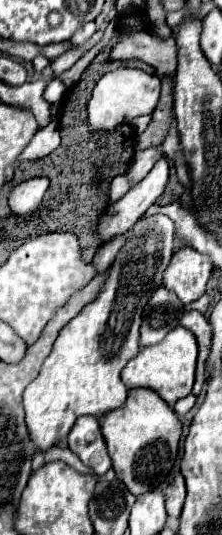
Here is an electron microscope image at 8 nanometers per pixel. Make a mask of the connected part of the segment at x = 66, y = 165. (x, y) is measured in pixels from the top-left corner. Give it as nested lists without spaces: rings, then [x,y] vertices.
[[[106,52],[98,54],[88,68],[84,70],[80,82],[66,94],[62,118],[60,118],[60,134],[62,134],[62,146],[56,148],[50,156],[36,160],[36,162],[22,162],[20,164],[20,174],[46,174],[50,178],[50,190],[52,190],[52,206],[56,208],[56,224],[54,232],[74,232],[80,240],[82,248],[82,260],[92,262],[98,242],[94,240],[92,230],[98,224],[98,218],[106,210],[110,198],[108,198],[108,188],[114,176],[120,176],[126,172],[130,166],[132,154],[134,154],[134,134],[128,124],[120,124],[114,130],[92,130],[88,126],[88,116],[86,116],[86,104],[90,100],[92,88],[96,82],[116,68],[118,62],[110,60]]]

